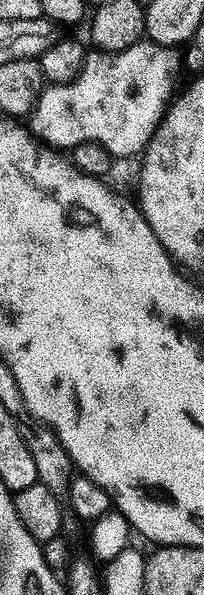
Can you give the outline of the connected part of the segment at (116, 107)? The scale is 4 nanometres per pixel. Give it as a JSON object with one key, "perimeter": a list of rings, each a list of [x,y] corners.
{"perimeter":[[[147,39],[117,53],[85,52],[84,65],[74,80],[52,83],[41,89],[40,97],[30,114],[30,133],[56,151],[71,151],[80,144],[98,144],[116,159],[132,157],[135,153],[136,156],[143,154],[148,140],[156,133],[160,120],[173,100],[176,72],[181,72],[181,69],[181,54],[173,46],[155,45]]]}

